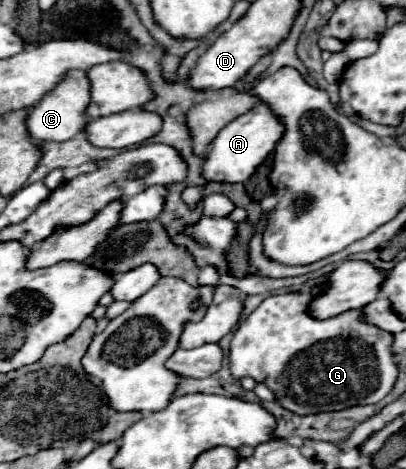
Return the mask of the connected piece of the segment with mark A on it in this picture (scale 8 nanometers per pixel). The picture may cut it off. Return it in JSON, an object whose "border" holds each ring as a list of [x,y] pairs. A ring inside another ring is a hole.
{"border":[[[259,102],[255,108],[229,122],[217,134],[217,138],[213,140],[213,148],[207,154],[203,176],[211,182],[247,182],[263,164],[263,160],[273,152],[273,146],[277,146],[281,134],[285,134],[285,126],[281,126],[281,120],[273,118],[273,110]]]}

